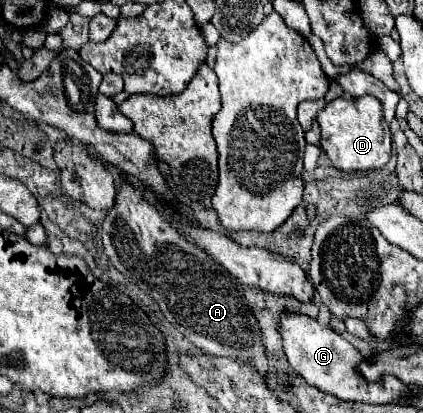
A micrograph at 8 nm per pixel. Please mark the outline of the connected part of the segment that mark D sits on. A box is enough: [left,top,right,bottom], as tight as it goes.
[317,96,391,170]

